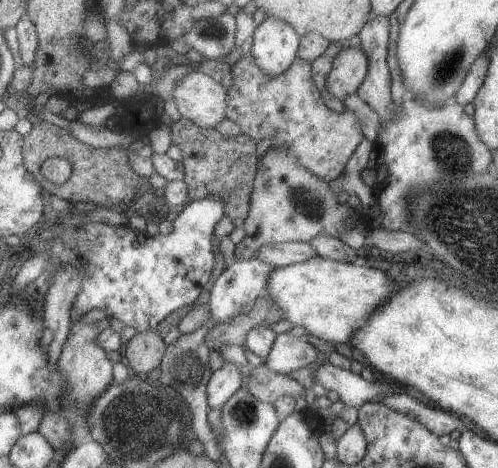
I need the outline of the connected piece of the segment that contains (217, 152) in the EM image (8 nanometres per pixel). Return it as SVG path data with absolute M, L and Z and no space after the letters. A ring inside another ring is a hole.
M189 120L172 124L174 144L183 150L186 163L186 181L190 186L192 200L204 199L211 195L223 195L229 201L229 216L237 227L243 227L250 209L252 184L259 165L256 143L250 136L228 139L216 128L202 127Z

